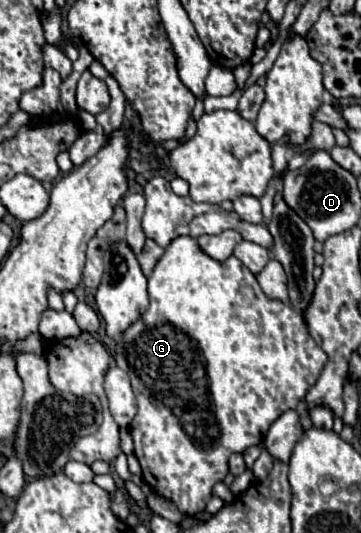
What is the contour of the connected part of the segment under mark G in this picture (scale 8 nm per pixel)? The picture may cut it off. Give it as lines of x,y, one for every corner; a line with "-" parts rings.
179,236
165,248
165,254
161,256
153,274
149,276
149,300
151,300
149,308
141,314
141,318
121,334
121,338
115,346
113,358
117,362
117,366
129,374
131,386
133,386
133,392
137,398
139,410
131,422
131,436
133,436
133,444
135,444
135,456
143,468
143,480
147,484
151,484
159,496
163,496
165,500
171,500
181,512
195,514
195,512
205,510
205,506
211,498
213,484
221,482
229,474
229,468
227,468
229,456
233,452
243,452
249,446
257,446
265,438
269,426
285,410
295,408
299,404
299,400
303,400
307,396
307,390
311,390
311,386
315,386
319,374
323,372
323,366
327,364
327,354
311,338
303,316
299,312
295,312
289,304
285,304
281,300
267,298
263,294
259,282
251,274
251,270
247,270
235,256
227,258
225,262
217,262
211,256
207,256
201,250
201,246
197,244
197,240
191,236

